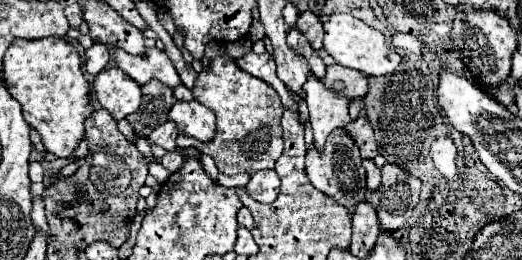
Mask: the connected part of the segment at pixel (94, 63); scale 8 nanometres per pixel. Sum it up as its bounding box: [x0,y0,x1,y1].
[84,44,110,76]

